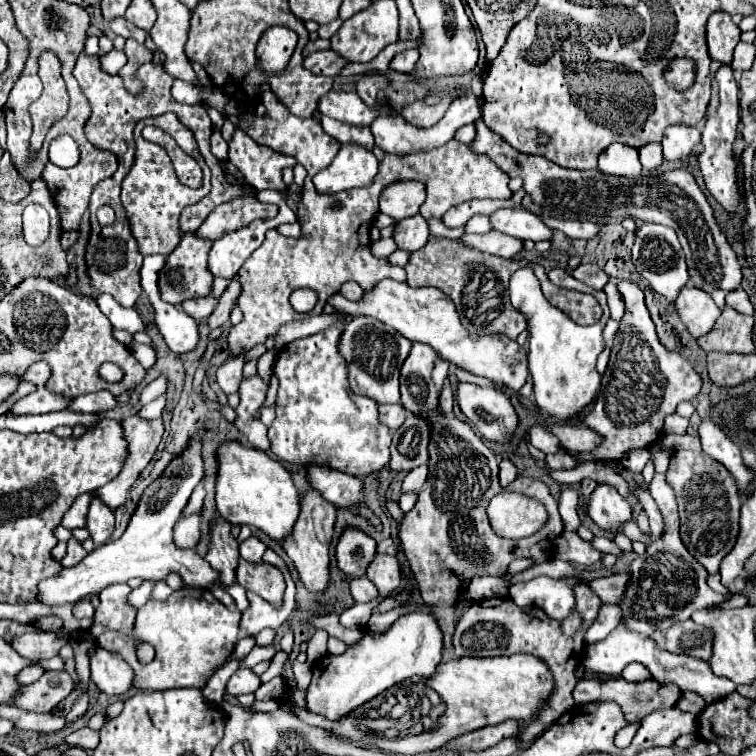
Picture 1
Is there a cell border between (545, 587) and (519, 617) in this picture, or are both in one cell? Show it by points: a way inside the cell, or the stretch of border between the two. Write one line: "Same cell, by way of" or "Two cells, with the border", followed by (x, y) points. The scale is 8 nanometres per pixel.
Two cells, with the border (507, 595), (520, 608), (529, 606), (542, 608), (551, 618), (560, 622), (561, 630)

